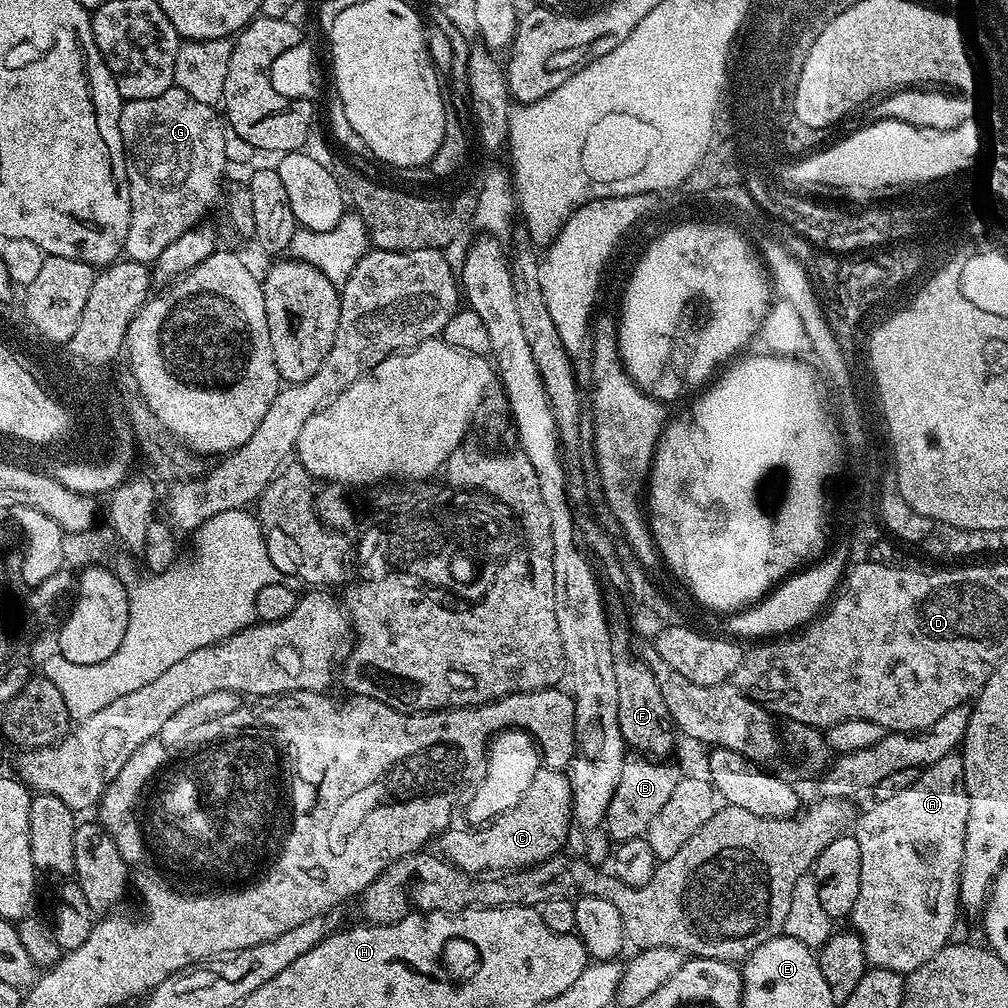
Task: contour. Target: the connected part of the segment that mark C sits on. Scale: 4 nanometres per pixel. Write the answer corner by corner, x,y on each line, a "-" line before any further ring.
541,770
516,806
481,827
449,827
439,837
439,851
449,864
455,864
469,874
491,874
507,872
510,868
529,868
531,864
557,855
565,847
573,820
569,777
560,770

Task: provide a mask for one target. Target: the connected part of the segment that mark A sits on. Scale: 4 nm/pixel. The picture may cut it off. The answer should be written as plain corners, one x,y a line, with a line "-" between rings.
963,755
938,758
938,762
921,771
914,786
898,790
894,798
876,800
873,805
854,820
854,835
862,854
862,878
858,882
858,902
854,902
850,928
862,938
871,967
907,974
934,958
949,943
956,912
961,911
960,871
966,850
966,818
970,814

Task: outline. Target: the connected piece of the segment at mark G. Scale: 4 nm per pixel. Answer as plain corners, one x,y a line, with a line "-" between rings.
175,86
158,98
121,103
120,133
130,186
130,226
123,251
127,259
151,265
174,238
201,223
216,199
221,199
220,175
229,167
225,127
213,105
198,102

